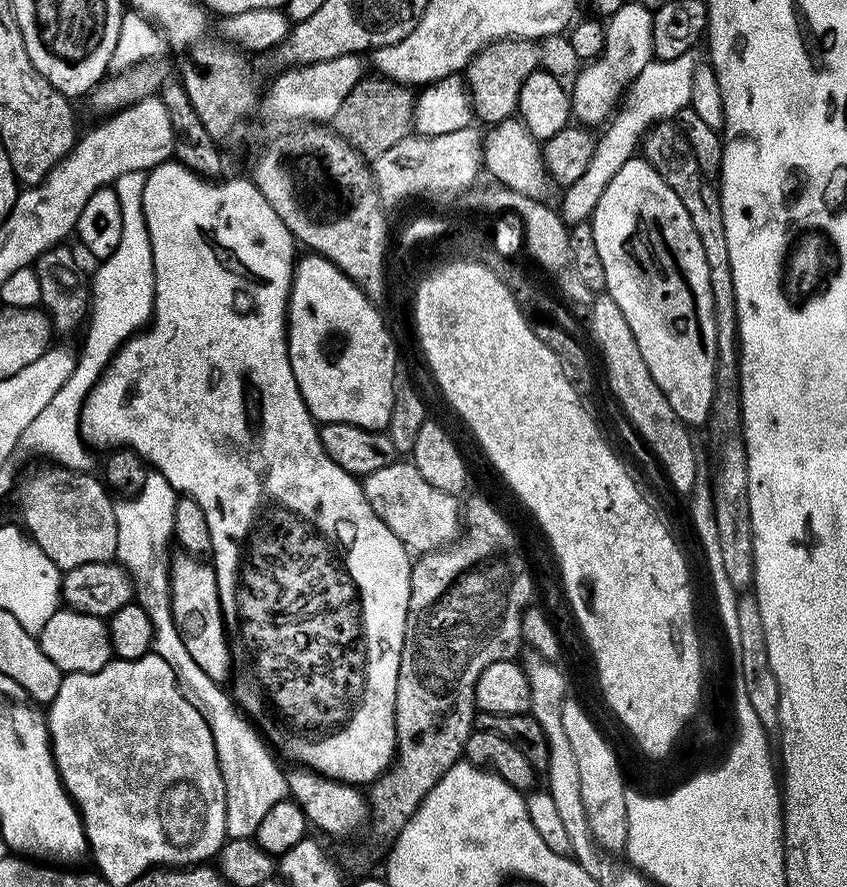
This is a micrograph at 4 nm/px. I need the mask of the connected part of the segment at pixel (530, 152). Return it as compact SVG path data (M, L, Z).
M509 118L501 124L491 125L487 129L482 140L482 168L488 172L493 181L503 184L505 188L513 188L518 194L522 194L531 200L549 199L553 181L544 167L544 154L541 141L532 137L532 132L524 125L523 119Z

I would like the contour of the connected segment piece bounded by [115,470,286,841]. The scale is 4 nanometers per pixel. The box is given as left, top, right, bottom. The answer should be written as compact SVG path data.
M149 471L143 487L131 498L115 505L116 525L118 526L118 542L116 543L115 559L123 564L132 576L134 600L150 614L150 622L154 626L152 646L155 655L162 657L176 672L181 689L189 700L195 704L202 714L206 726L213 731L213 742L217 746L217 769L226 790L226 826L227 837L233 841L251 839L269 809L286 794L286 776L268 754L262 755L256 766L238 766L236 760L244 756L244 748L252 748L256 744L257 731L234 705L227 691L224 692L219 683L211 680L206 670L198 667L198 662L190 658L186 646L182 646L182 634L178 634L178 626L172 613L170 598L170 551L168 543L173 543L174 512L178 493L170 486L170 482L161 472Z

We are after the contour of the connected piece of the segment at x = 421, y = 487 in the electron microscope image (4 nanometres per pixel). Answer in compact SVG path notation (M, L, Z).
M410 462L382 466L382 470L374 470L374 474L363 477L362 483L371 509L409 551L416 554L433 552L449 547L459 537L462 528L459 497L436 490Z

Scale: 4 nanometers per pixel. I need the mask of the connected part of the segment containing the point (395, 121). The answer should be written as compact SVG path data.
M379 74L369 75L346 94L346 102L338 106L338 114L334 114L330 127L365 160L374 161L378 154L390 150L390 146L402 142L402 138L413 131L416 98L417 93L407 84L399 84Z

